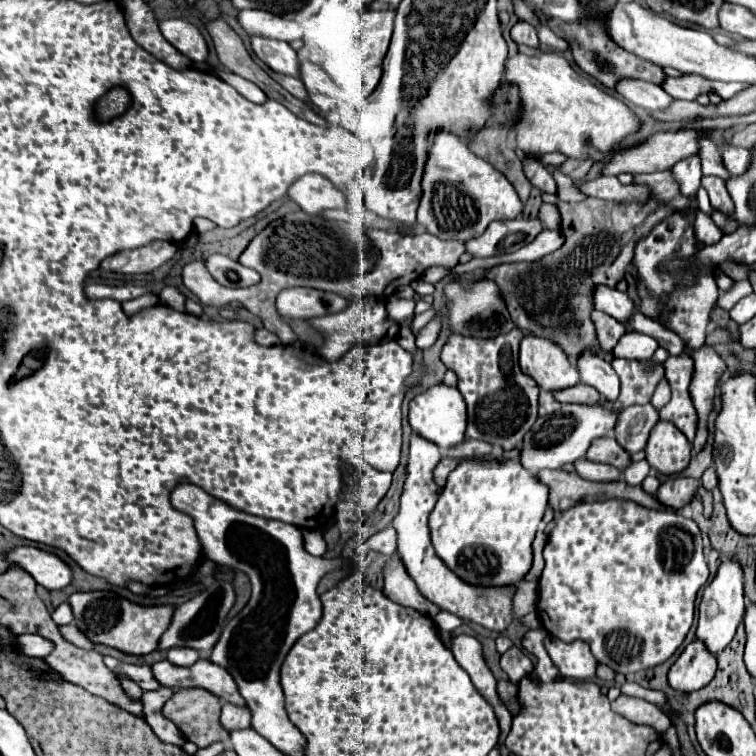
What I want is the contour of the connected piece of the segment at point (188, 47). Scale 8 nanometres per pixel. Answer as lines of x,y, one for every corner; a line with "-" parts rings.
167,18
159,22
161,34
171,42
181,54
185,54
193,62
205,62
207,60
207,42
197,26
189,24
183,18

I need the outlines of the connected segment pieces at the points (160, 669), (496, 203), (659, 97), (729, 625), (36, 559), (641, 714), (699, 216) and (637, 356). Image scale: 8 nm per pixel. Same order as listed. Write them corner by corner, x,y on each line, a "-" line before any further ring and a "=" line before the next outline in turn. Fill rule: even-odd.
199,658
191,666
175,666
169,660
161,660
153,664
153,676
171,688
205,688
215,696
233,702
245,704
243,696
239,694
237,682
227,672
227,668
211,662
209,658
=
433,132
429,136
431,146
425,160
421,180
421,202
417,210
417,224
441,240
471,240
485,232
493,220
517,218
523,204
511,186
511,182
495,170
489,162
475,156
457,136
451,132
=
621,80
615,92
621,94
625,100
633,102
635,106
641,106
649,112
667,110
673,102
673,98
661,86
645,80
=
731,556
725,562
721,562
717,574
709,582
707,588
703,588
701,604
699,604
699,626
697,626
697,638
707,644
713,654
719,654
735,636
737,626
743,620
745,604
743,604
743,566
741,562
=
19,546
7,552
7,560
11,564
19,564
47,590
61,590
73,578
73,570
59,556
35,546
=
621,694
617,700
611,702
611,710
637,724
649,724
659,732
669,728
669,724
671,724
671,720
657,706
653,706
641,698
625,696
625,694
=
701,210
693,212
693,228
695,228
697,240
701,240
705,244
715,244
723,236
721,230
711,220
711,216
705,214
705,212
701,212
=
627,332
625,336
621,336
621,340
617,342
617,346
613,348
613,354
617,358
629,358
629,360
647,360
655,354
655,350
659,348
657,340
653,340
651,336
639,334
639,332

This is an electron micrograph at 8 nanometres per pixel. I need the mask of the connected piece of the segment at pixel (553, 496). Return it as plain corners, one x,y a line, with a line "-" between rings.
541,470
537,476
541,478
541,482
545,482
549,486
549,504
553,506
555,512
565,510
565,508
569,508
573,504
579,504
579,502
601,502
601,500
607,500
607,498
631,500
631,502
637,502
641,506
655,508
655,510
673,510
673,508
661,504
653,494
647,494
641,486
629,486
623,480
615,480
615,482
589,482
589,480
579,478
575,472
565,472
565,470

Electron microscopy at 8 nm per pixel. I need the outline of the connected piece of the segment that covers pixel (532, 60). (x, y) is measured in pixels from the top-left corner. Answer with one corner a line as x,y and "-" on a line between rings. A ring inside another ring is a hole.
543,52
543,54
537,54
537,56
517,54
517,56
509,58
509,60
507,60
507,80
513,82
513,84
517,84
517,86
519,86
519,92
521,92
521,116
519,116
519,124
513,128
513,132
515,132
515,138
517,138
517,148
521,148
527,156
541,156
541,154
547,154
547,152
561,152
561,154
565,154
567,158
579,158
579,160
591,158
593,162
601,162
601,160
605,160
607,156
611,156
611,152
613,152
627,136
635,134
635,132
641,128
639,116
637,116
625,102
621,102
619,98
607,94
603,88
595,86
595,84
593,84
589,78
585,78
583,74
577,74
577,72
571,68
571,64
569,64
559,52

